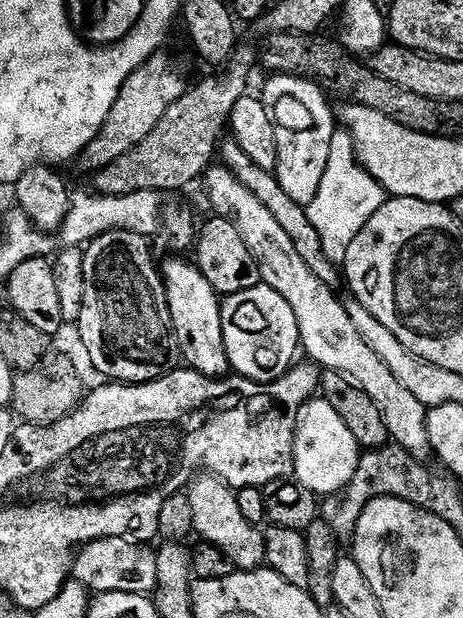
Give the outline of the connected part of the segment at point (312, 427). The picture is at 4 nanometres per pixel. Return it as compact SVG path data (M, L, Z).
M316 396L300 408L299 421L295 424L294 481L320 496L333 495L353 480L360 457L361 448L353 440L353 432L349 432L341 416L337 416L337 411L323 397Z

